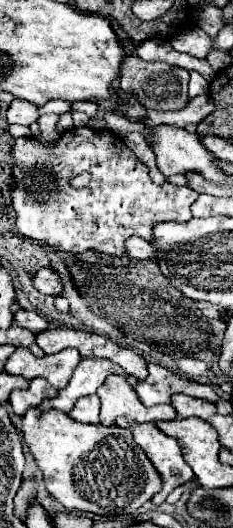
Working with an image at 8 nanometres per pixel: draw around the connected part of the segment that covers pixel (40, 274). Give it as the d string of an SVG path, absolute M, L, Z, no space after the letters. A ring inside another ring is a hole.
M42 267L34 273L34 279L32 279L34 287L44 293L44 295L60 295L60 289L62 289L62 283L60 283L60 277L54 269L50 267Z

